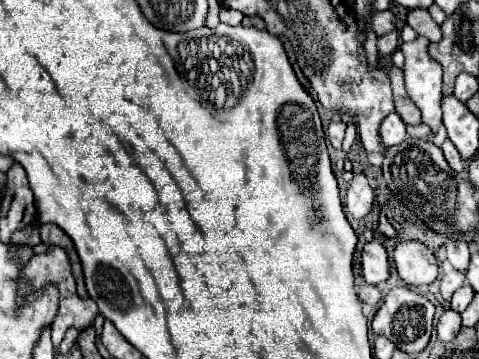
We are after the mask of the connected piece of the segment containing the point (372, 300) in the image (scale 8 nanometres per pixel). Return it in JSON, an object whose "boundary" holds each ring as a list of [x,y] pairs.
{"boundary":[[[363,284],[363,286],[359,288],[359,298],[361,298],[361,302],[365,302],[365,304],[369,304],[369,306],[375,306],[375,304],[379,304],[379,300],[381,300],[381,292],[379,292],[377,286]]]}

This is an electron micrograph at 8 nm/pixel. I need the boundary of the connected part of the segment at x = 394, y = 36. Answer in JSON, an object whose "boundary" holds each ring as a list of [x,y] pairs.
{"boundary":[[[393,28],[391,32],[383,34],[377,38],[377,50],[379,50],[379,56],[385,58],[385,56],[391,56],[395,50],[397,50],[397,40],[399,40],[399,30]]]}

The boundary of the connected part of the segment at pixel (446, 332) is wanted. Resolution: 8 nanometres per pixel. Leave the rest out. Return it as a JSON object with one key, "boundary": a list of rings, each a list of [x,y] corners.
{"boundary":[[[445,308],[437,322],[437,336],[441,340],[453,340],[461,330],[461,314],[453,308]]]}

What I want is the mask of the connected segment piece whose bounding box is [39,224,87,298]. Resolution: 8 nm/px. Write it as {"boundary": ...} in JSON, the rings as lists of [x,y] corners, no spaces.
{"boundary":[[[41,224],[39,228],[41,232],[41,238],[43,242],[47,240],[49,244],[55,244],[55,246],[63,246],[63,250],[67,250],[69,254],[69,260],[71,260],[71,266],[73,266],[73,274],[75,274],[75,280],[77,280],[77,292],[81,298],[87,296],[87,290],[85,290],[85,280],[83,280],[83,270],[81,270],[81,262],[79,262],[79,256],[77,256],[77,250],[73,246],[73,240],[57,226],[57,224]]]}

